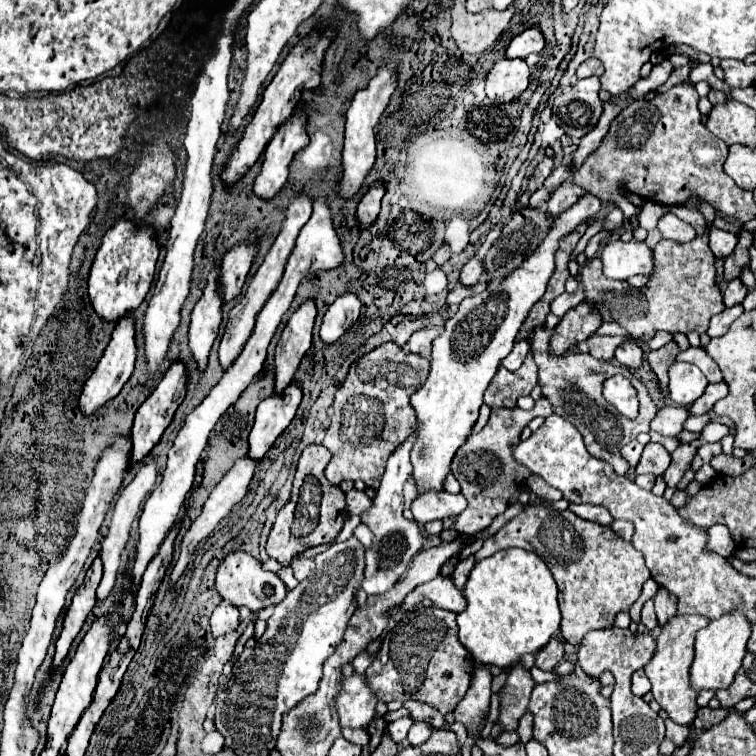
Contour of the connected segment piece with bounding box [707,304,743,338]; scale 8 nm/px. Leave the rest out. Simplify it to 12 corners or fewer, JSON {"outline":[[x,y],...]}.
{"outline":[[743,306],[725,308],[709,324],[711,338],[725,334],[733,320],[741,316]]}

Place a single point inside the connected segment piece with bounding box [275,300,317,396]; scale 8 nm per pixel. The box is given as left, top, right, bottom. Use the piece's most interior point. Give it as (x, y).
(296, 338)

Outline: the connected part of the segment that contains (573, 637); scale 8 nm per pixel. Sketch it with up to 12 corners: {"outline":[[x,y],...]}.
{"outline":[[527,506],[475,562],[519,546],[559,586],[561,636],[613,627],[651,578],[609,526]]}

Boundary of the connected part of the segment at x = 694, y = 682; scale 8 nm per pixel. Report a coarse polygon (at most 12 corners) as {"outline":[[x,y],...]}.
{"outline":[[725,614],[697,632],[689,682],[725,690],[741,668],[751,624]]}

